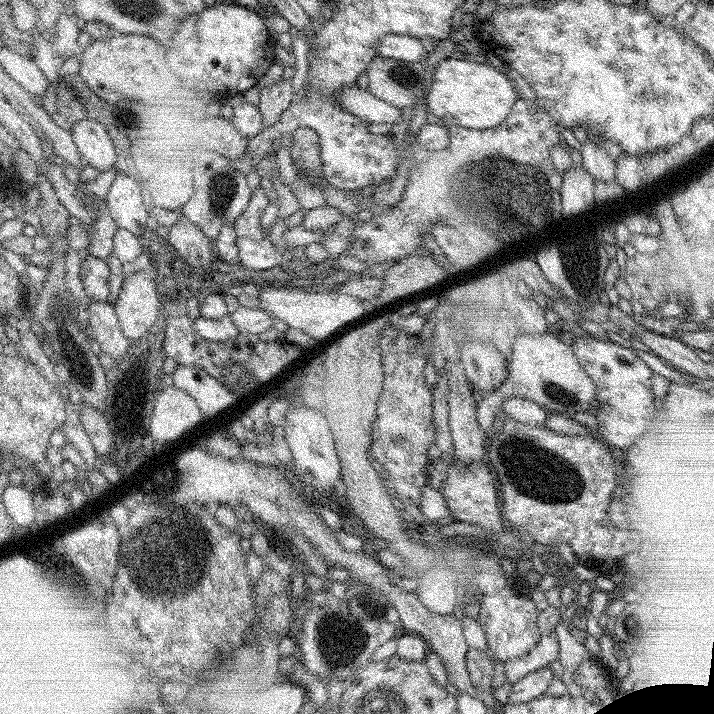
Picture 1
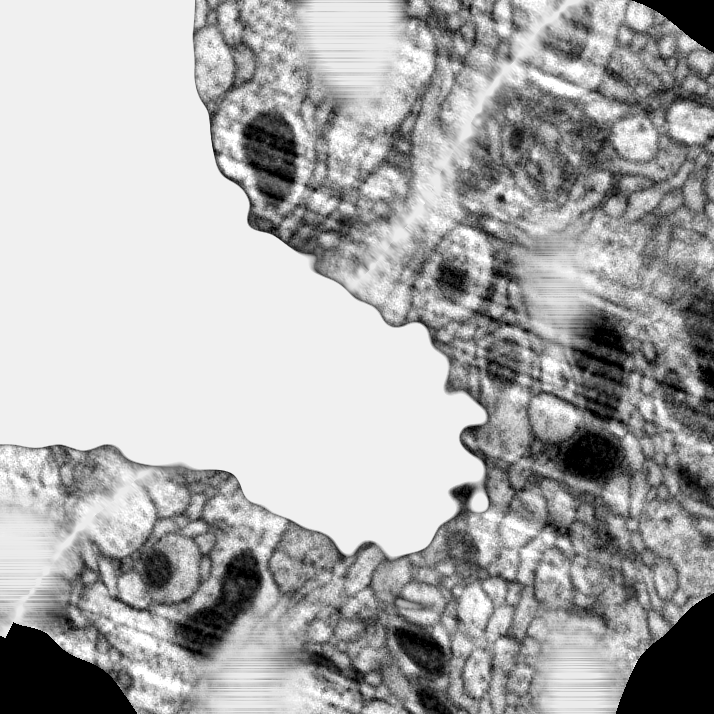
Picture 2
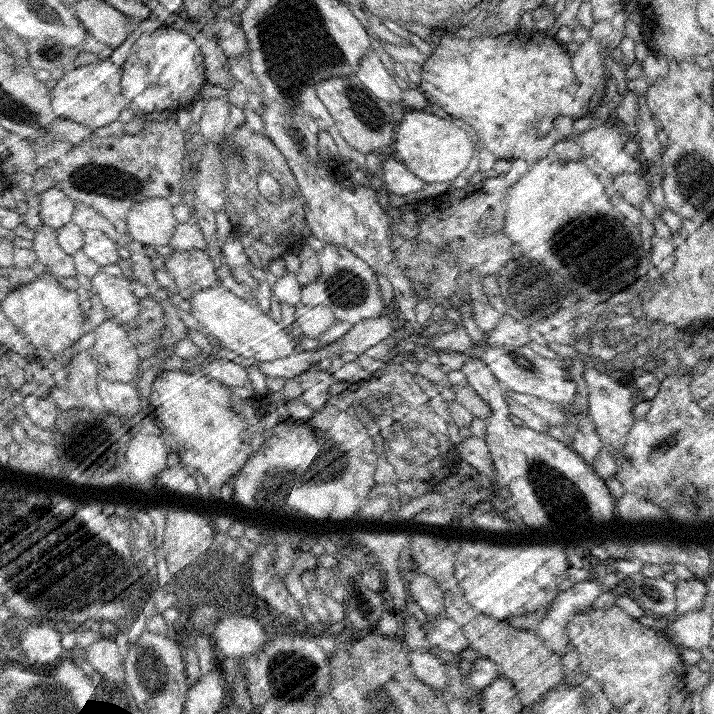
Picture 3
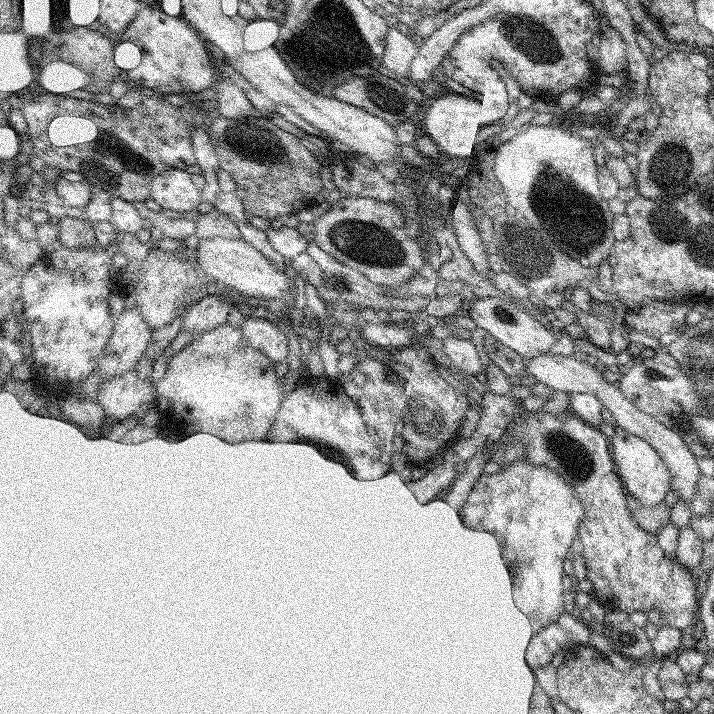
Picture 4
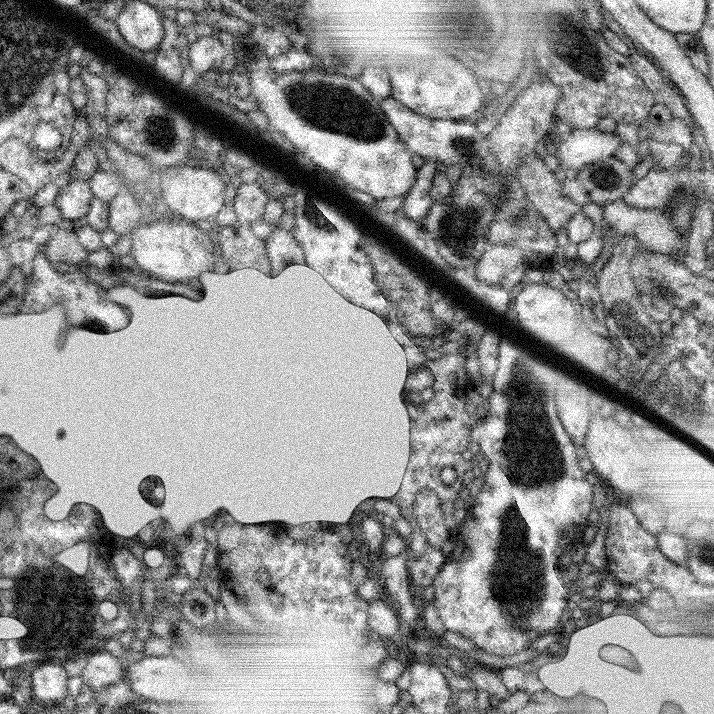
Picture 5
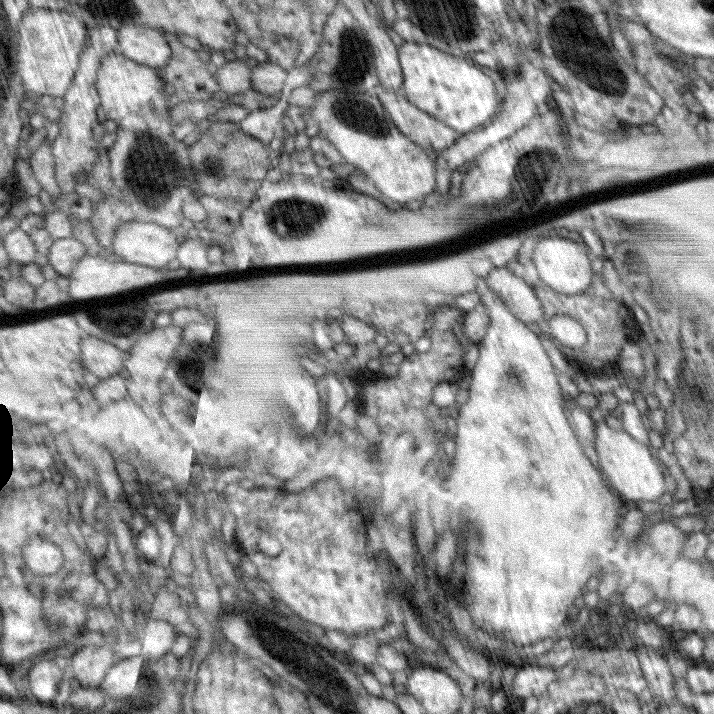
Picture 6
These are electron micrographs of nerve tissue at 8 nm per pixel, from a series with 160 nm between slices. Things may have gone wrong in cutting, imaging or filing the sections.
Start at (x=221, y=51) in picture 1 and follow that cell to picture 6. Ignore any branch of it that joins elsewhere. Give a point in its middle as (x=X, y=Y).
(x=147, y=47)

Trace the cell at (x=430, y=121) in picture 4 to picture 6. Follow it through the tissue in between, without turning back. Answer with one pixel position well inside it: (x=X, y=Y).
(x=453, y=92)

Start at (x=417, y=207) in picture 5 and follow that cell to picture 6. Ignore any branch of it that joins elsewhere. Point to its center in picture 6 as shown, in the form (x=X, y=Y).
(x=530, y=97)

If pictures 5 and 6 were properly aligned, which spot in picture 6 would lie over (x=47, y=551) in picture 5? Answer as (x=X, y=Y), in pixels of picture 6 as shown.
(x=50, y=543)

